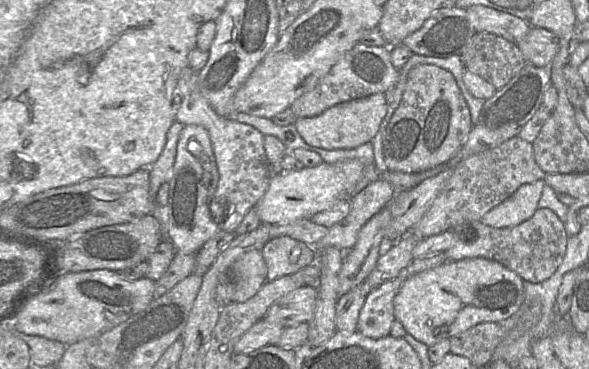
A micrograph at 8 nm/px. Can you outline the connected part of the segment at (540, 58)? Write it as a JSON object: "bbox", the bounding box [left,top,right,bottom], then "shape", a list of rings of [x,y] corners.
{"bbox":[517,27,559,68],"shape":[[[531,27],[517,47],[527,63],[548,68],[558,51],[559,38],[550,30]]]}

